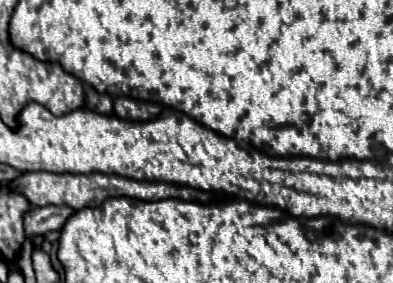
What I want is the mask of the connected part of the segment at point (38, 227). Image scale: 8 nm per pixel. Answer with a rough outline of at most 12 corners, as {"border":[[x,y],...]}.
{"border":[[55,205],[25,215],[27,237],[57,231],[75,211]]}

